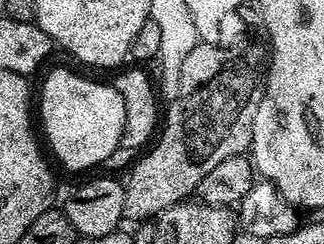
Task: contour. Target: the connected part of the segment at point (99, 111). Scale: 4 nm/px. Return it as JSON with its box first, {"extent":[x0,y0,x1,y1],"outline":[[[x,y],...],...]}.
{"extent":[39,69,125,169],"outline":[[[53,69],[50,71],[49,74],[46,75],[45,82],[43,82],[41,85],[41,117],[40,117],[40,113],[39,113],[39,125],[40,125],[40,128],[41,128],[41,125],[43,128],[45,128],[45,137],[46,138],[44,137],[44,140],[47,142],[47,145],[48,145],[47,140],[49,140],[49,145],[51,148],[53,148],[54,155],[57,156],[58,159],[61,160],[62,163],[65,164],[67,168],[69,168],[69,169],[93,169],[96,167],[96,165],[103,164],[104,161],[107,160],[108,157],[111,156],[113,152],[115,152],[115,151],[118,152],[118,149],[119,149],[119,146],[121,143],[121,136],[123,135],[123,123],[124,122],[125,122],[125,112],[123,111],[123,95],[119,95],[119,91],[115,91],[115,87],[113,86],[113,84],[105,82],[105,85],[104,85],[104,83],[101,81],[92,81],[91,78],[84,77],[84,75],[81,73],[72,73],[72,71],[69,69]]]}

